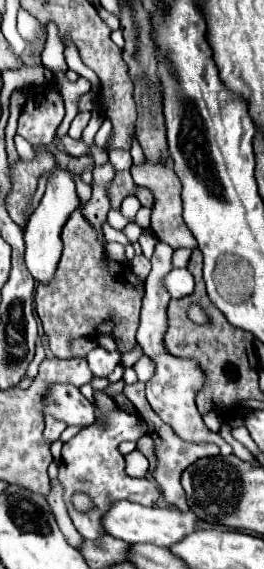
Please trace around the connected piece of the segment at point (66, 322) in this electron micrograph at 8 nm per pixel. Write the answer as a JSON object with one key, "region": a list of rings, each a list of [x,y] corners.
{"region":[[[77,209],[69,221],[65,223],[61,231],[61,241],[63,241],[63,255],[57,265],[55,277],[45,283],[35,287],[35,309],[37,315],[43,323],[43,329],[49,337],[49,349],[59,357],[59,359],[69,359],[69,341],[79,339],[79,337],[97,337],[99,333],[109,333],[115,337],[119,351],[131,351],[135,347],[135,331],[139,325],[139,295],[143,295],[143,283],[135,275],[127,275],[125,269],[107,257],[105,243],[97,241],[95,229],[87,223],[87,219],[81,215],[81,209]]]}

